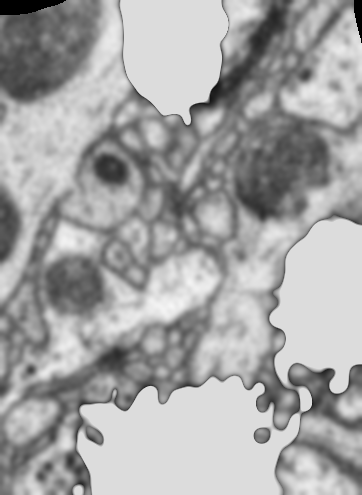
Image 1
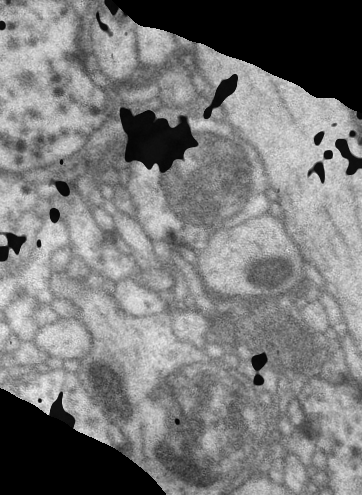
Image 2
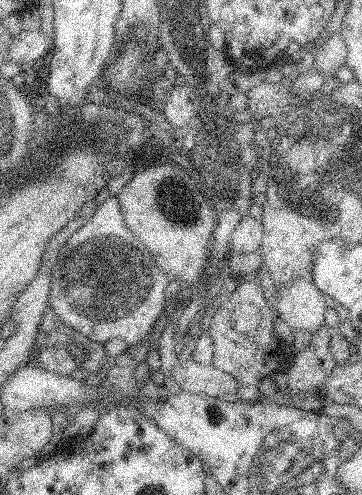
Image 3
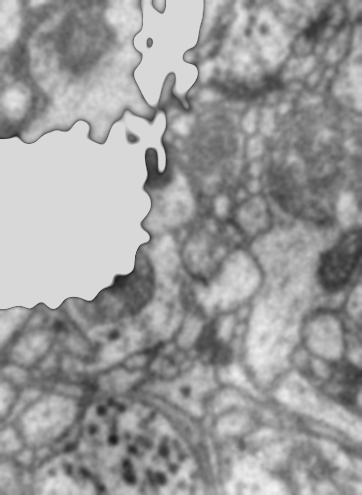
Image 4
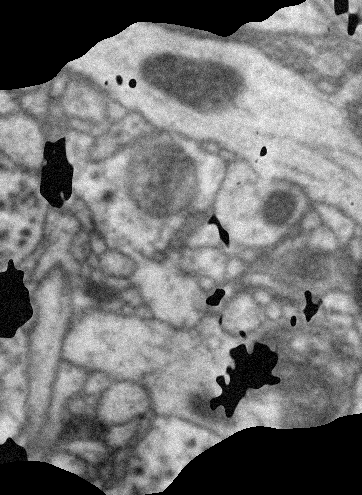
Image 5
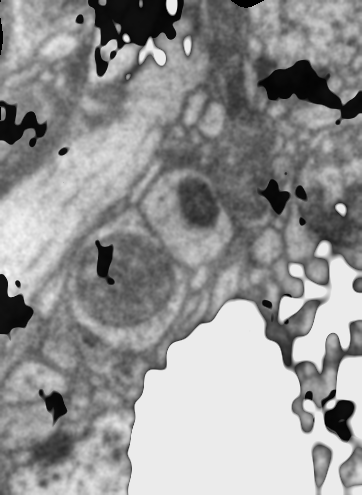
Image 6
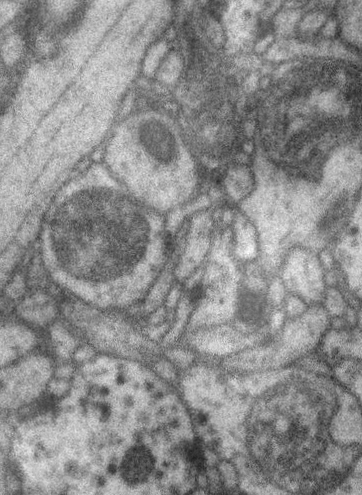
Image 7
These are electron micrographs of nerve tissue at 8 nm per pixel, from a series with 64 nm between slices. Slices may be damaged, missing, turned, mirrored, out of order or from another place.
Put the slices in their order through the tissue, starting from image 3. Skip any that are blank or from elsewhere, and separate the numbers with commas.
3, 6, 7, 2, 4, 5, 1

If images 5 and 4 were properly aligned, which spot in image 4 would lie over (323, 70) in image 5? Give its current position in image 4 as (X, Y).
(21, 107)

